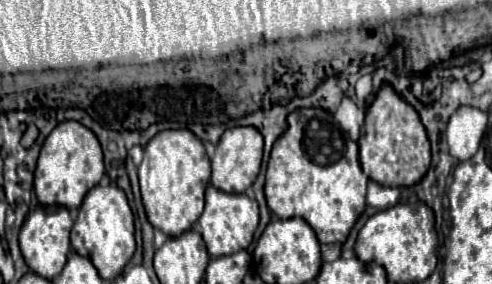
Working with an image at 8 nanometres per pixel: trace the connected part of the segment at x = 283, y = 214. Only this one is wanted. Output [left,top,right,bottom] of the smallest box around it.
[265,108,369,244]

